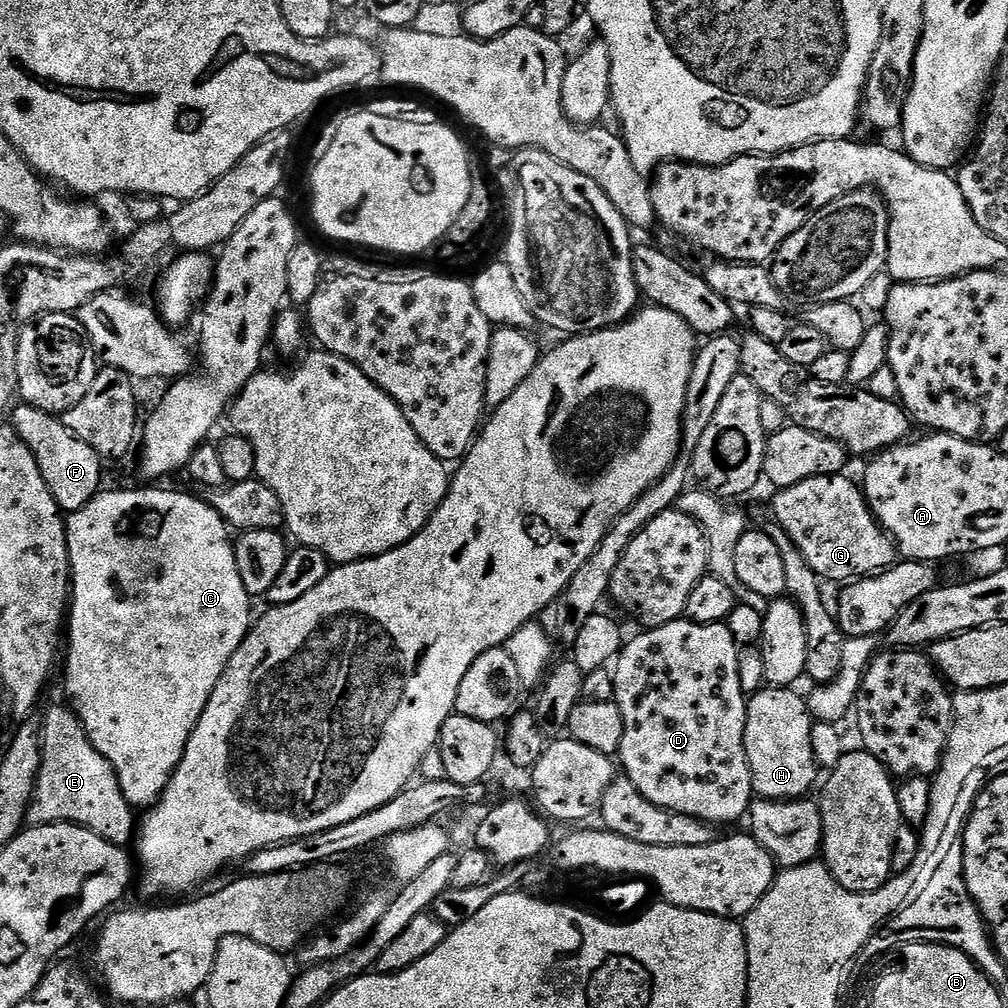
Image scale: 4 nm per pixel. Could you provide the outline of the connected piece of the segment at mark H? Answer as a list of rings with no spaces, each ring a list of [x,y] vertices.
[[[765,686],[759,692],[747,697],[748,713],[746,714],[746,758],[752,771],[752,791],[757,797],[766,800],[799,800],[807,797],[808,792],[816,784],[818,765],[814,758],[812,745],[812,711],[808,709],[808,701],[799,696],[792,688],[774,688]]]

